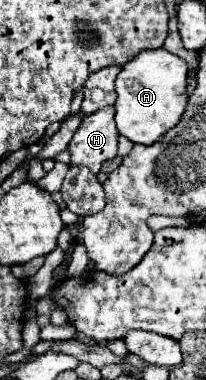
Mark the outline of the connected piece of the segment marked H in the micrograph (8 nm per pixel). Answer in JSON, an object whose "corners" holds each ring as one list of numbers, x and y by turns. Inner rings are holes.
{"corners":[[104,107,86,115,68,145,70,165,86,165,98,175,102,163,116,157,118,137,114,107]]}

